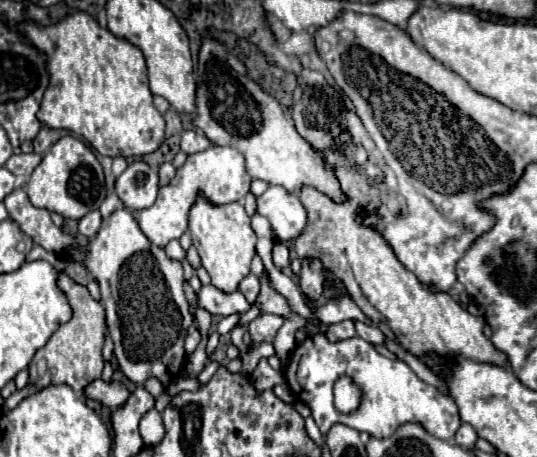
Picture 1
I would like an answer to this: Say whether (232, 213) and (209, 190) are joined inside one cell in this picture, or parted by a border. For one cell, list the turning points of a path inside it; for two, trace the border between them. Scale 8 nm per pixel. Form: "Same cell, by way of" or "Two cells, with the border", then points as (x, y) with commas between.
Two cells, with the border (189, 231), (189, 213), (192, 206), (199, 199), (204, 199), (206, 202), (214, 204), (214, 206), (224, 206), (224, 204), (236, 202), (242, 204)

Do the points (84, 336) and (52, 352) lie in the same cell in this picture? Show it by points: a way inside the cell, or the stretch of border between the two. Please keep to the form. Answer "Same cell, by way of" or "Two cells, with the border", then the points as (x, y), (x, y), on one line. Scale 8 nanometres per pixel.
Same cell, by way of (63, 335)

